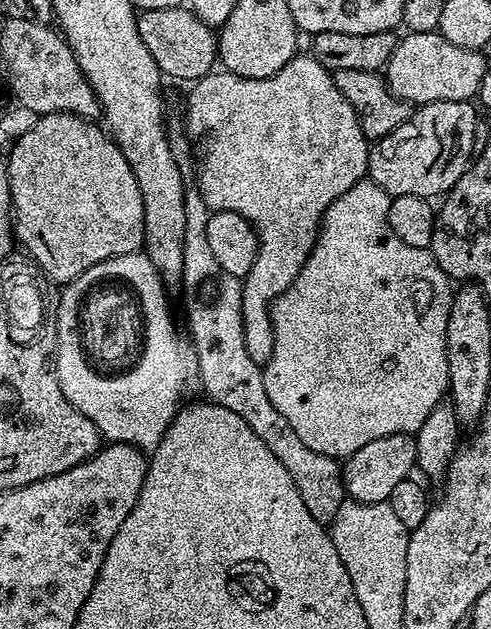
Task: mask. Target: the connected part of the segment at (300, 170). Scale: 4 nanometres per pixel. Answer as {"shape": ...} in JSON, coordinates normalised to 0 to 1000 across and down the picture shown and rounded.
{"shape":[[[633,87],[595,91],[591,100],[582,100],[582,107],[574,107],[574,113],[566,113],[566,119],[550,119],[542,126],[501,126],[462,113],[434,113],[409,122],[385,141],[391,143],[383,148],[383,169],[375,173],[375,199],[383,203],[385,215],[399,223],[399,250],[407,254],[407,264],[399,269],[395,288],[407,294],[411,316],[432,339],[452,335],[483,339],[505,350],[513,362],[521,366],[525,385],[521,405],[530,412],[517,418],[517,424],[509,424],[509,431],[493,444],[493,514],[499,520],[501,556],[507,560],[509,569],[527,577],[544,577],[558,558],[558,539],[562,537],[562,521],[554,518],[554,486],[591,456],[591,450],[599,450],[599,444],[607,444],[623,412],[644,391],[652,353],[660,350],[660,337],[668,334],[672,323],[680,323],[684,316],[705,310],[705,304],[713,304],[713,297],[721,297],[721,291],[743,286],[749,273],[754,224],[741,216],[721,170],[713,170],[713,164],[705,164],[705,151],[697,151],[697,145],[688,145],[682,121],[664,107],[656,107],[656,100],[648,100],[644,92]]]}

